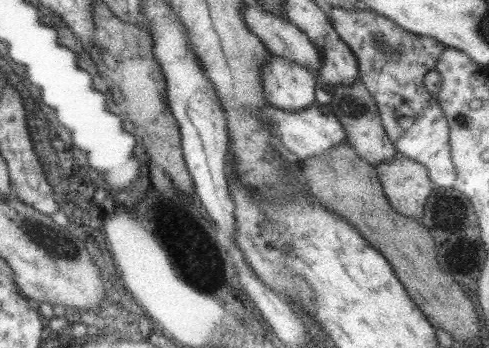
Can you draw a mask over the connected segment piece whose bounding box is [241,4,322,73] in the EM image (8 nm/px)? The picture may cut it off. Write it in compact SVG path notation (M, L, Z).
M243 4L241 13L247 29L263 42L271 54L295 61L312 73L321 66L321 56L307 36L283 18L272 16L259 4Z

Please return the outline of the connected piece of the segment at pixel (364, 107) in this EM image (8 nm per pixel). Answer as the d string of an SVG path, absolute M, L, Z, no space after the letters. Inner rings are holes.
M355 80L351 86L339 84L329 90L332 100L327 106L335 113L335 118L339 120L339 124L343 125L346 142L353 147L357 156L373 167L381 164L381 162L391 160L397 153L397 150L385 134L377 106L369 95L369 91L365 88L365 85L360 80Z

